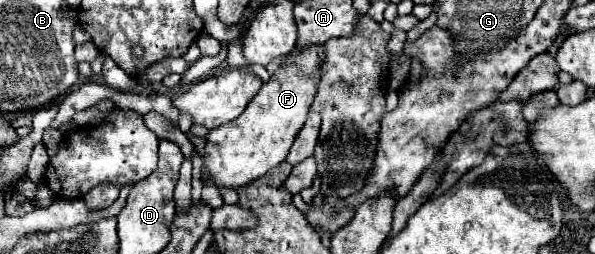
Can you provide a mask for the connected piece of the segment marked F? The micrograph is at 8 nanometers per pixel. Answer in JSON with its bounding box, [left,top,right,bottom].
[202,45,324,187]

